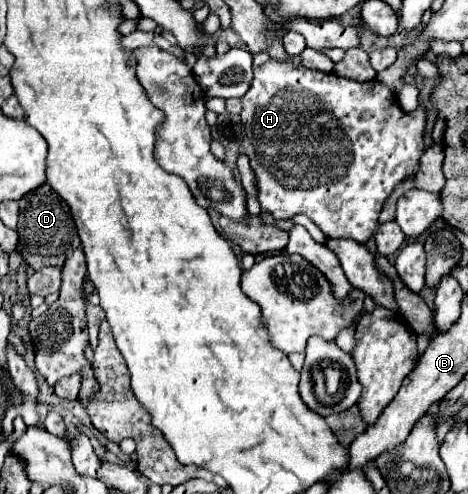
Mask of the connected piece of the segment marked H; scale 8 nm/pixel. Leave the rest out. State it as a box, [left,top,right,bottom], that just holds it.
[240,59,426,243]

